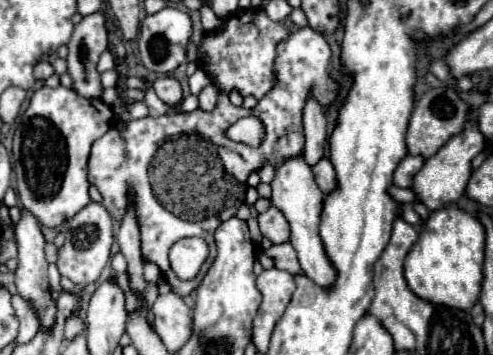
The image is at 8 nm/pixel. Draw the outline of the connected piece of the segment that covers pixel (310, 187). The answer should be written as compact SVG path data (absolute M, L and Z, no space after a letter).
M298 154L294 158L288 158L286 162L278 164L276 176L272 180L272 204L282 210L290 224L290 242L298 252L300 266L308 278L312 278L320 286L330 286L334 282L334 268L324 252L322 240L318 236L318 224L320 224L320 212L322 212L322 200L324 192L318 188L312 168L306 164L304 154Z

